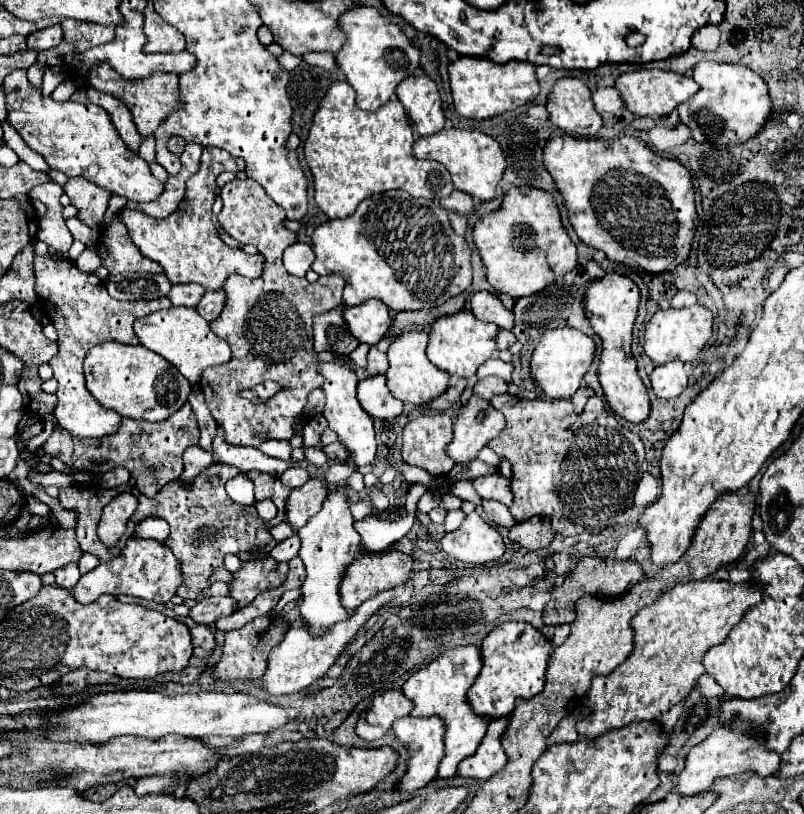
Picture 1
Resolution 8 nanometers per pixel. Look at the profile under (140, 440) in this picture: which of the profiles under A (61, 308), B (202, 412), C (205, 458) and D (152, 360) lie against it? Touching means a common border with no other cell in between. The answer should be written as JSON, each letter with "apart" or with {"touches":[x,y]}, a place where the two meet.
{"A":{"touches":[89,437]},"B":{"touches":[196,419]},"C":{"touches":[183,459]},"D":{"touches":[167,417]}}

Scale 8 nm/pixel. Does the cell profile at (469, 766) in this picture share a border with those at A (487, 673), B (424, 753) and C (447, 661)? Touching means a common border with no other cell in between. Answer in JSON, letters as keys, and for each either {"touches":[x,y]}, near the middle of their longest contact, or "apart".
{"A":{"touches":[498,718]},"B":"apart","C":{"touches":[475,749]}}

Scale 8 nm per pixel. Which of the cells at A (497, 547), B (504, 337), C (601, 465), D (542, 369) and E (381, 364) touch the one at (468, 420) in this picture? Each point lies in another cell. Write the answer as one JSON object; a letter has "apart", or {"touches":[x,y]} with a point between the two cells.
{"A":"apart","B":"apart","C":{"touches":[504,419]},"D":"apart","E":"apart"}

